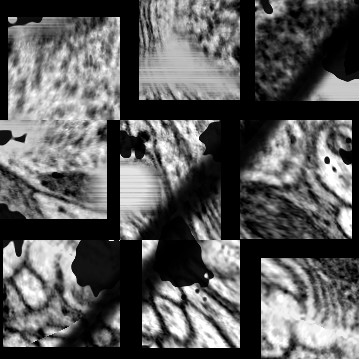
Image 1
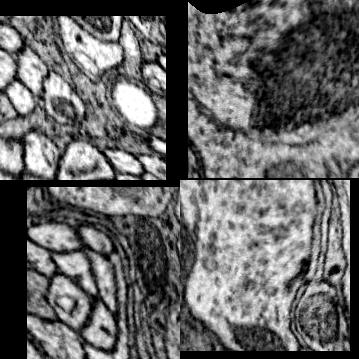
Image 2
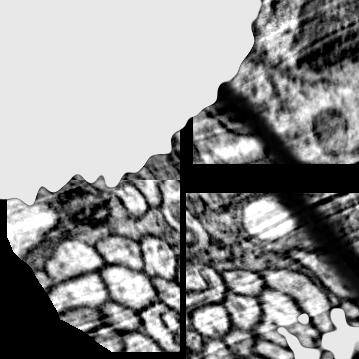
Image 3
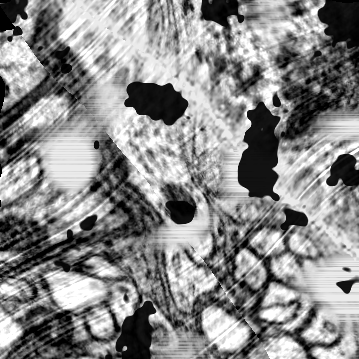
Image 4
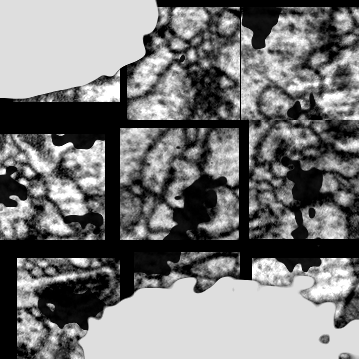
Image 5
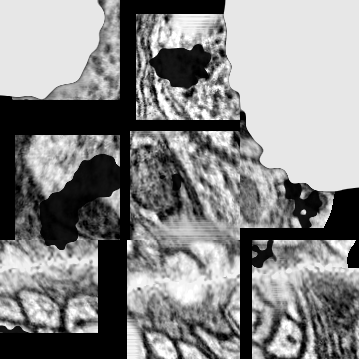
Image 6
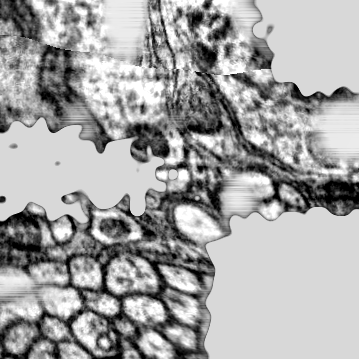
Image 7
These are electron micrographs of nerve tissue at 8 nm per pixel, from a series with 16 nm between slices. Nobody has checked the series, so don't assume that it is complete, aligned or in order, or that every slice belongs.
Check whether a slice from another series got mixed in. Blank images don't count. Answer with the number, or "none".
5

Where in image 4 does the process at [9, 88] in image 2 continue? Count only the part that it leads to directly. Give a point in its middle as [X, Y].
[102, 325]

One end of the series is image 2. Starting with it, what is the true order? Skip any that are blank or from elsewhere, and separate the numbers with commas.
2, 1, 6, 3, 7, 4

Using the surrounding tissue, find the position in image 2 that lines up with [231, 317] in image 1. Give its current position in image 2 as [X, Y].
[38, 354]

